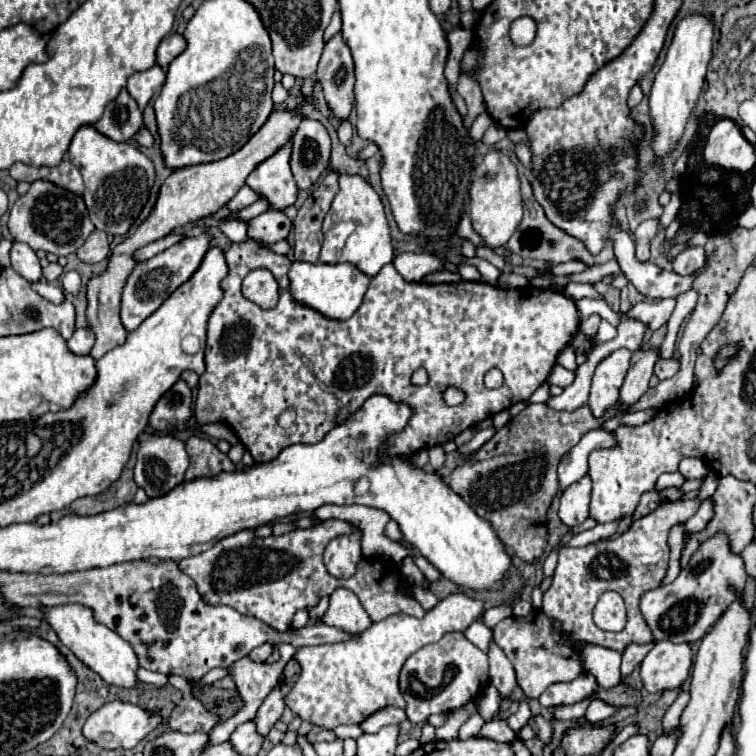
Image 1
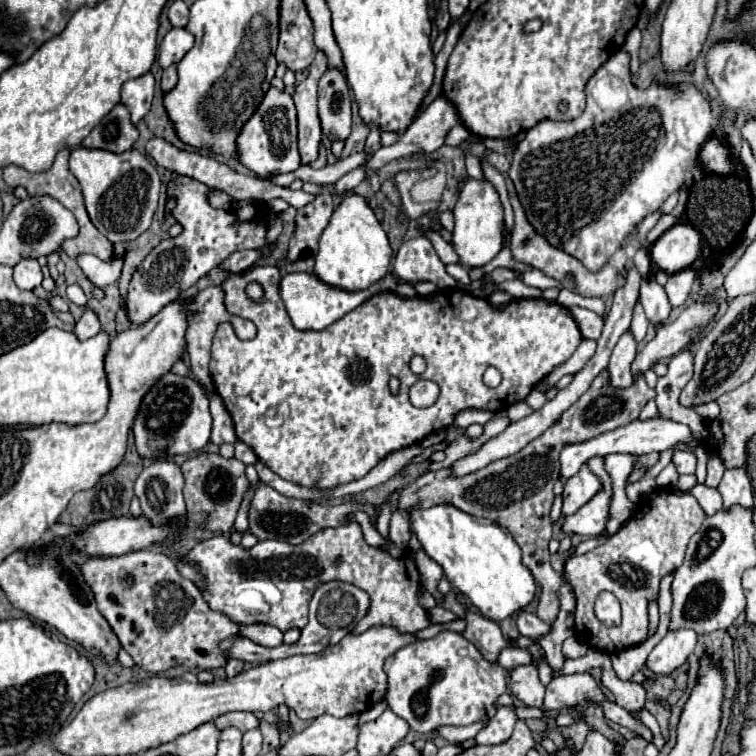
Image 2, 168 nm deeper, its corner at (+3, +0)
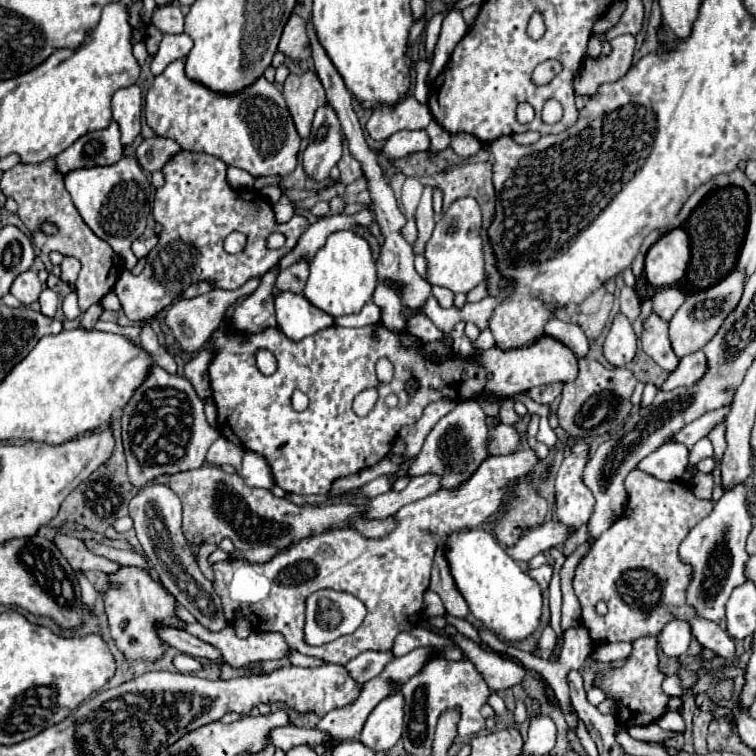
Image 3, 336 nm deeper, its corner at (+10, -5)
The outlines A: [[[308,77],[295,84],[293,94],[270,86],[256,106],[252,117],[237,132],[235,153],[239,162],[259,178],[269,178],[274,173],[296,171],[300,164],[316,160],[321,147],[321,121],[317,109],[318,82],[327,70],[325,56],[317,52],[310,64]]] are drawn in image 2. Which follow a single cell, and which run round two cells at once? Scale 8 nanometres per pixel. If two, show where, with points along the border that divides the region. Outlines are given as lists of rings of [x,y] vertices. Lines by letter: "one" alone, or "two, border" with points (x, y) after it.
A: two, border (293, 94), (292, 99), (296, 112), (297, 149), (301, 163)

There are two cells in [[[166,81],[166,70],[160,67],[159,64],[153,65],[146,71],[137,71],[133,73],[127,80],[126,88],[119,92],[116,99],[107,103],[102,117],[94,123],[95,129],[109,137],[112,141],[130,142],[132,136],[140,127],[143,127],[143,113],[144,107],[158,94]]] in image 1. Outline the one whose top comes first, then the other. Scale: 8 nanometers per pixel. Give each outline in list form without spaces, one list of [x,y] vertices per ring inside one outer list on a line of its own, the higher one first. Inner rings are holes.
[[[159,64],[146,71],[137,71],[127,80],[126,88],[139,107],[144,110],[147,104],[158,94],[166,81],[166,70]]]
[[[127,88],[122,89],[116,99],[107,103],[102,117],[94,123],[95,129],[112,141],[130,142],[132,136],[143,127],[143,113]]]

